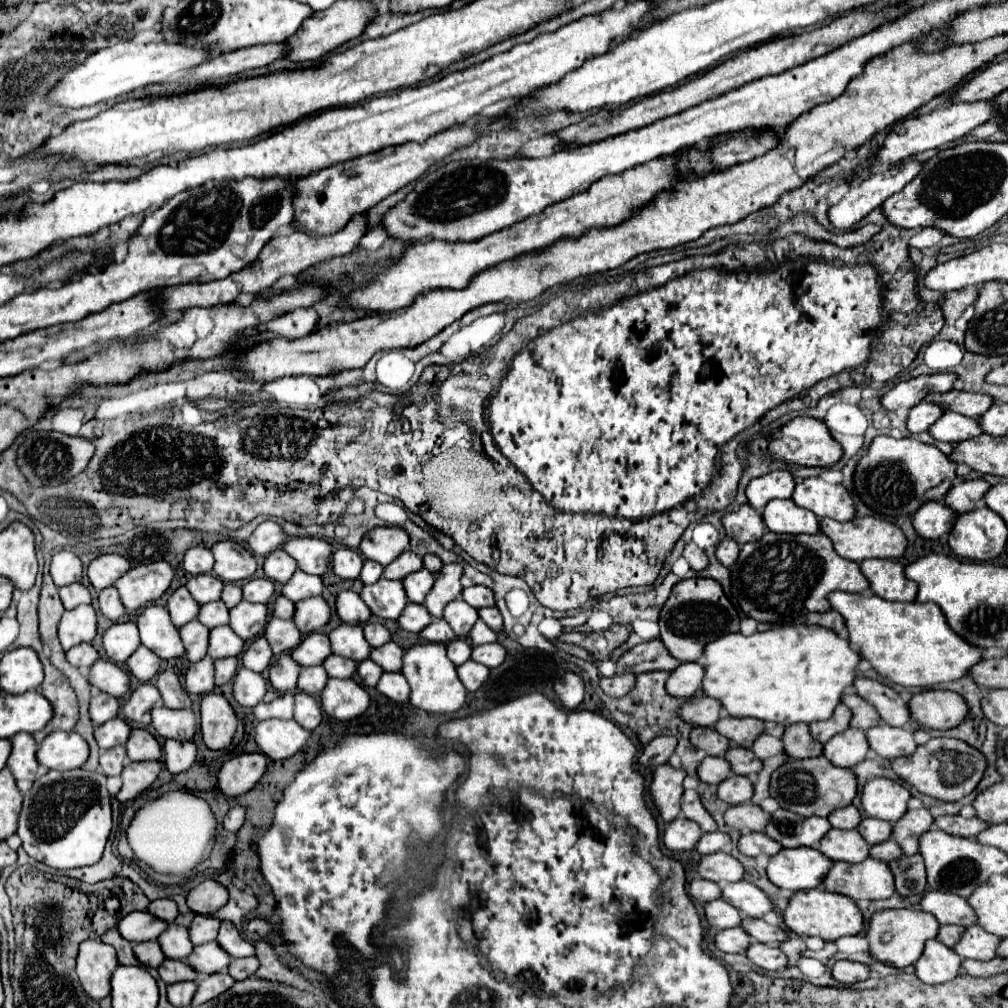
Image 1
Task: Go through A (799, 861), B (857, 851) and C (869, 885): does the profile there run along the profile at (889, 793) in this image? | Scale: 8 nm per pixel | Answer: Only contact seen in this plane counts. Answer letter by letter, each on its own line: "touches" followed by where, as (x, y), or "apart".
A: apart
B: apart
C: apart

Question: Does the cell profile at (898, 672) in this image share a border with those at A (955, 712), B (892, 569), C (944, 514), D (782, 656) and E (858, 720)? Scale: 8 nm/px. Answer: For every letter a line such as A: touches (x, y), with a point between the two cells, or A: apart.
A: touches (925, 688)
B: touches (890, 600)
C: apart
D: touches (856, 648)
E: apart

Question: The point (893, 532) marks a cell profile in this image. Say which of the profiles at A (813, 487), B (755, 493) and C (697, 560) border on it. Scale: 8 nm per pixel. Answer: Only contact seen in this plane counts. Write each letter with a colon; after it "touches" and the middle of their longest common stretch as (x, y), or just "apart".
A: touches (836, 519)
B: apart
C: apart

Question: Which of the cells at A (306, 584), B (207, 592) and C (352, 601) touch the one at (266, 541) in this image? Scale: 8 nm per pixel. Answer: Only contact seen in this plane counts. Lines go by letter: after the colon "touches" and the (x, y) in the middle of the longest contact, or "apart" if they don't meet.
A: apart
B: apart
C: apart

